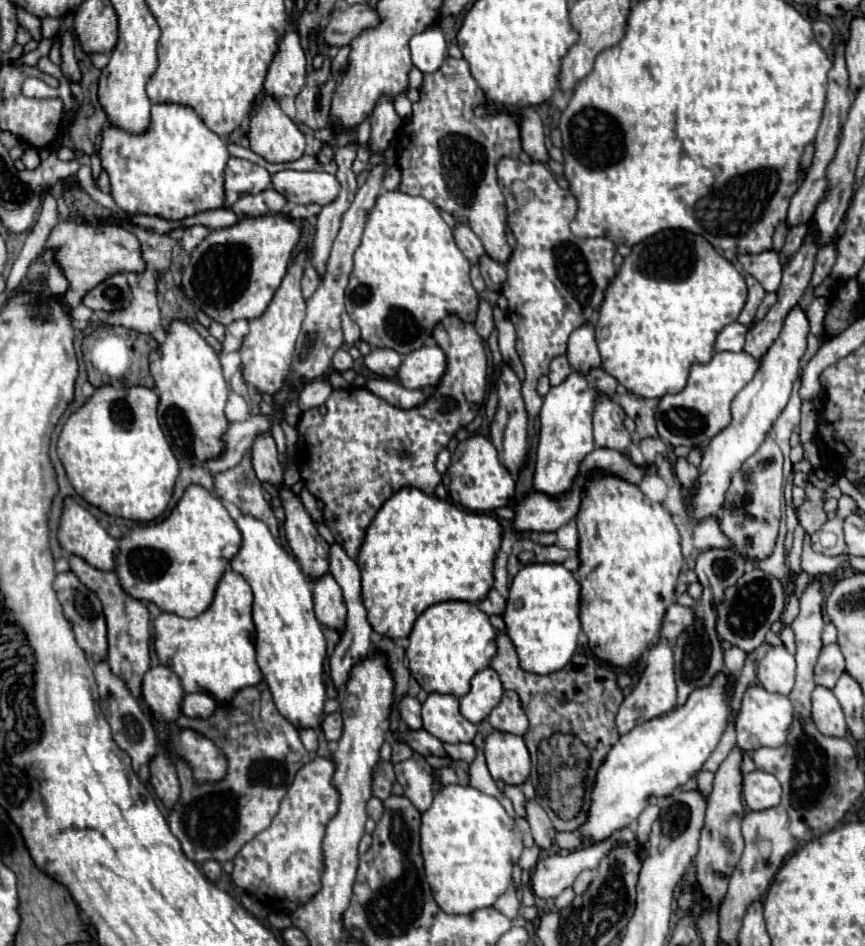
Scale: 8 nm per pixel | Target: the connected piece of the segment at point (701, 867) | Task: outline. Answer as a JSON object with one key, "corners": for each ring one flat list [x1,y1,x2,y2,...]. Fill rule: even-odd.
{"corners":[[733,747,727,759,719,765,715,773,713,791,709,795,709,807,705,817,705,827,701,831,699,839,699,853,695,857,695,869,697,869,697,881,701,885,701,891,705,895,705,901,709,909,715,909,721,905,727,885,731,879,731,873,743,853,743,837,741,837,741,821,745,815,741,791,743,791,743,775,741,775,741,761,743,751,739,747]]}

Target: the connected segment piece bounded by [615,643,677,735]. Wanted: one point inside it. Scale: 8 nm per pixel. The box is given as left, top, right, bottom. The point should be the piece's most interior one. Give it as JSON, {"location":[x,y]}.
{"location":[655,693]}

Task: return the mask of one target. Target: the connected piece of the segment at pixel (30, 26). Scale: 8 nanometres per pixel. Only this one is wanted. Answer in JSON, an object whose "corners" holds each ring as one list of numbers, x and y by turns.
{"corners":[[17,7,17,17,19,17,19,25,23,25,33,35,33,39,39,41,41,39,41,21,35,15,27,13,23,7]]}

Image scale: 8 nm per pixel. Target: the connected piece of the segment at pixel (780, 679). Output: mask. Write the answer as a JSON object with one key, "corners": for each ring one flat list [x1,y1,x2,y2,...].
{"corners":[[771,647,757,665,757,677,769,693,789,695,795,685,795,657,785,647]]}

